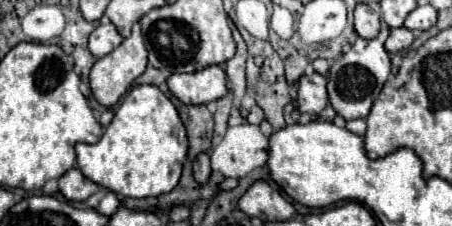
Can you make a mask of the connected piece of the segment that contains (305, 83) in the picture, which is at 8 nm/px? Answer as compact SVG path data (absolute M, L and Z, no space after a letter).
M313 72L309 76L301 76L299 80L299 96L297 96L297 110L317 116L327 106L327 78Z

